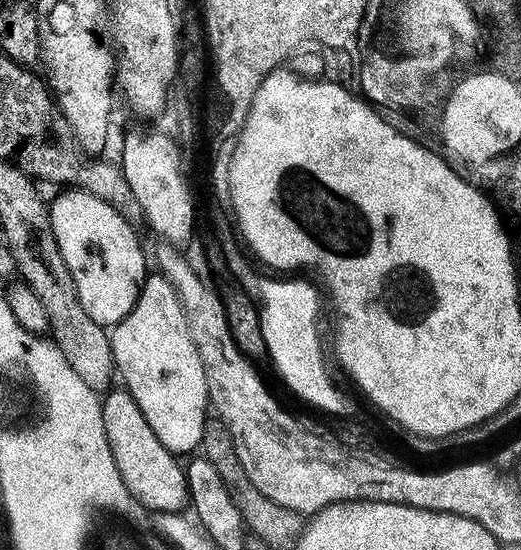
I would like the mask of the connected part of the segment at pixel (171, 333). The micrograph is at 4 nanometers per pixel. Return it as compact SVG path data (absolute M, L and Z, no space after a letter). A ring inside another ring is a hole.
M161 274L149 275L130 314L111 325L110 335L119 379L146 414L158 442L177 454L195 453L203 445L204 423L210 418L208 383L171 282Z

